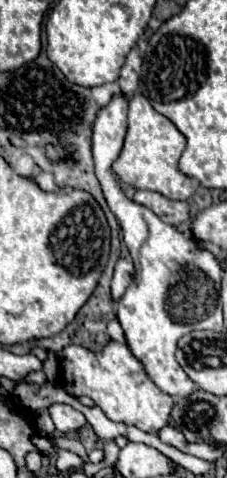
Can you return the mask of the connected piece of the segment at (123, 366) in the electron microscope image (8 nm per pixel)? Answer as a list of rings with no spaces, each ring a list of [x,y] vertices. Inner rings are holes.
[[[110,340],[108,346],[104,346],[104,350],[100,352],[90,352],[90,350],[84,350],[84,346],[66,346],[60,354],[58,354],[60,362],[64,362],[64,372],[68,372],[68,380],[62,384],[64,390],[74,396],[74,398],[80,398],[80,396],[88,396],[94,400],[96,406],[102,408],[102,412],[112,420],[112,422],[122,422],[122,424],[132,424],[144,432],[152,432],[156,434],[164,424],[168,424],[168,418],[170,418],[170,412],[172,412],[172,398],[168,394],[164,394],[146,374],[144,370],[144,364],[128,350],[126,344],[120,344],[120,342],[114,342]]]

